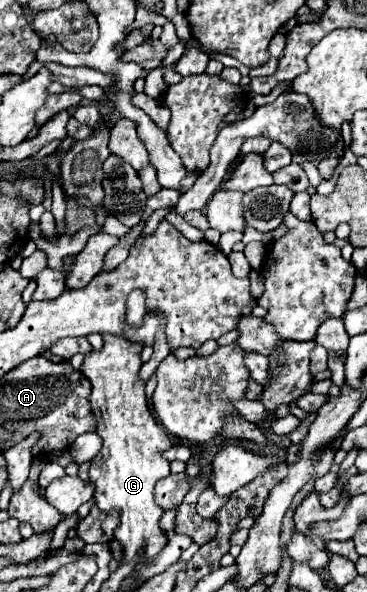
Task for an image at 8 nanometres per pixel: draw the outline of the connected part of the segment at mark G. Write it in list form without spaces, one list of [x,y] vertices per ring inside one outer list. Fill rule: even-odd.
[[[118,335],[102,337],[104,347],[92,351],[82,365],[84,375],[88,375],[92,383],[90,405],[98,419],[96,433],[104,441],[102,449],[92,459],[90,481],[96,489],[94,497],[98,509],[106,513],[120,511],[120,525],[114,531],[114,539],[122,547],[122,563],[152,559],[160,553],[164,543],[168,543],[168,535],[160,529],[164,509],[154,501],[154,485],[170,475],[170,463],[162,457],[162,451],[168,451],[172,441],[148,409],[144,381],[138,377],[142,347]]]

